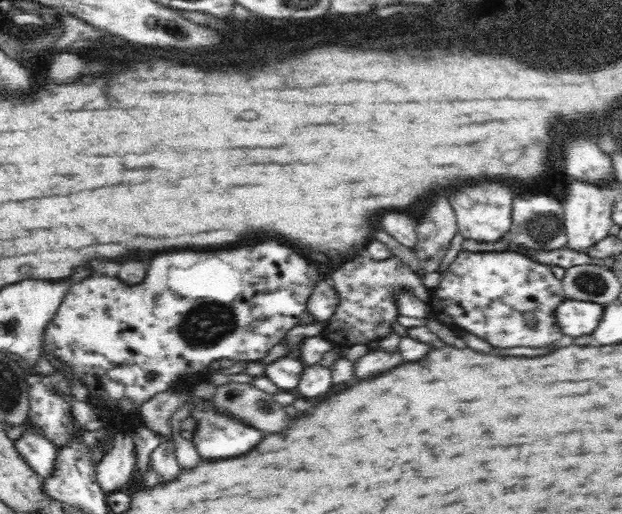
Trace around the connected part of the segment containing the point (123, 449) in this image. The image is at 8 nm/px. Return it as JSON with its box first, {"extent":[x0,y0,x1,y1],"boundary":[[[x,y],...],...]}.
{"extent":[96,432,136,496],"boundary":[[[118,432],[112,449],[104,454],[102,461],[96,466],[96,480],[102,493],[108,496],[115,490],[128,487],[135,467],[136,457],[130,433]]]}

